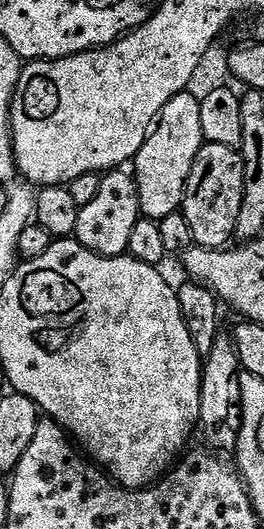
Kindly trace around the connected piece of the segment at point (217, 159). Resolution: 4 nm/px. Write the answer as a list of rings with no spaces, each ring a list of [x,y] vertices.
[[[206,143],[195,157],[191,177],[187,177],[183,214],[191,225],[193,242],[198,247],[221,249],[234,238],[239,209],[243,206],[243,161],[236,147]]]

